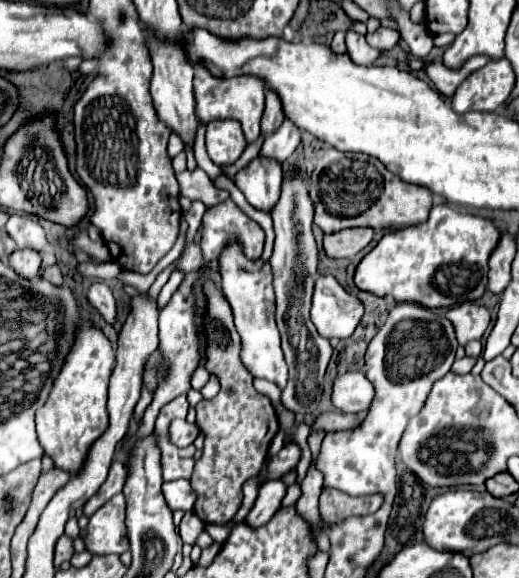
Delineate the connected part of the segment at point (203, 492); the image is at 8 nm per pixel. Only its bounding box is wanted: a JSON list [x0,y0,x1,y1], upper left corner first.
[191,281,279,523]

